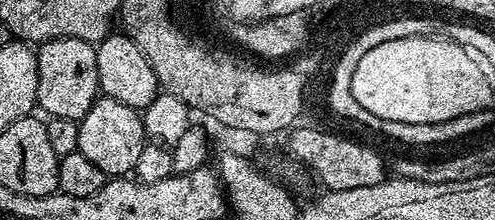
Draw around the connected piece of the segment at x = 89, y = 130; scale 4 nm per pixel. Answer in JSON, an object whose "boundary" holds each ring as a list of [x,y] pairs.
{"boundary":[[[104,95],[97,100],[83,115],[78,124],[78,150],[91,159],[106,175],[125,175],[136,163],[137,156],[142,154],[147,138],[142,114],[136,109],[127,107],[127,103],[119,103],[119,99],[111,99]]]}

